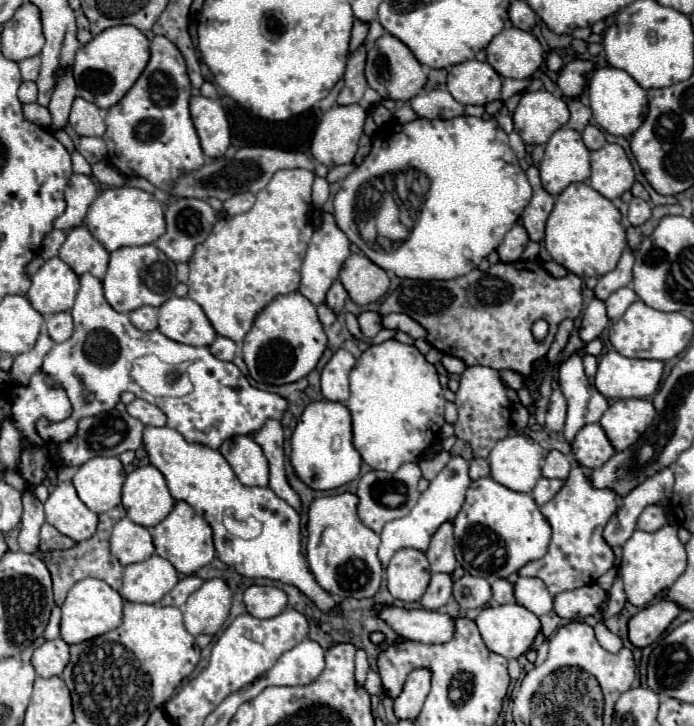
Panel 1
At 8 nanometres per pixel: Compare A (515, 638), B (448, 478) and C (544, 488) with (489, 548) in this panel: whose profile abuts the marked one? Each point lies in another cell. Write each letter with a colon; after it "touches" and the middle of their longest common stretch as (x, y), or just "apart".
A: apart
B: touches (463, 501)
C: touches (534, 500)

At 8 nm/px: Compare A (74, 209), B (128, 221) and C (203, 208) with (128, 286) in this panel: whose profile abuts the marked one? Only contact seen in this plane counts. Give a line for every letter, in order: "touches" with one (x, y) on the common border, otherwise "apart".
A: apart
B: touches (133, 246)
C: touches (165, 255)

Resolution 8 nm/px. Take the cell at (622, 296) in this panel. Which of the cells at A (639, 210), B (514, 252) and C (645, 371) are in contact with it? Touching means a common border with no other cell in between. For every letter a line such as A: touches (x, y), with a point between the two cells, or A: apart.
A: apart
B: apart
C: apart

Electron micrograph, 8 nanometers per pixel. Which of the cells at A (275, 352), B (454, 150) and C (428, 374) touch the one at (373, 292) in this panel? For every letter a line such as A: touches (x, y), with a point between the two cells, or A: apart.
A: apart
B: touches (373, 263)
C: apart

